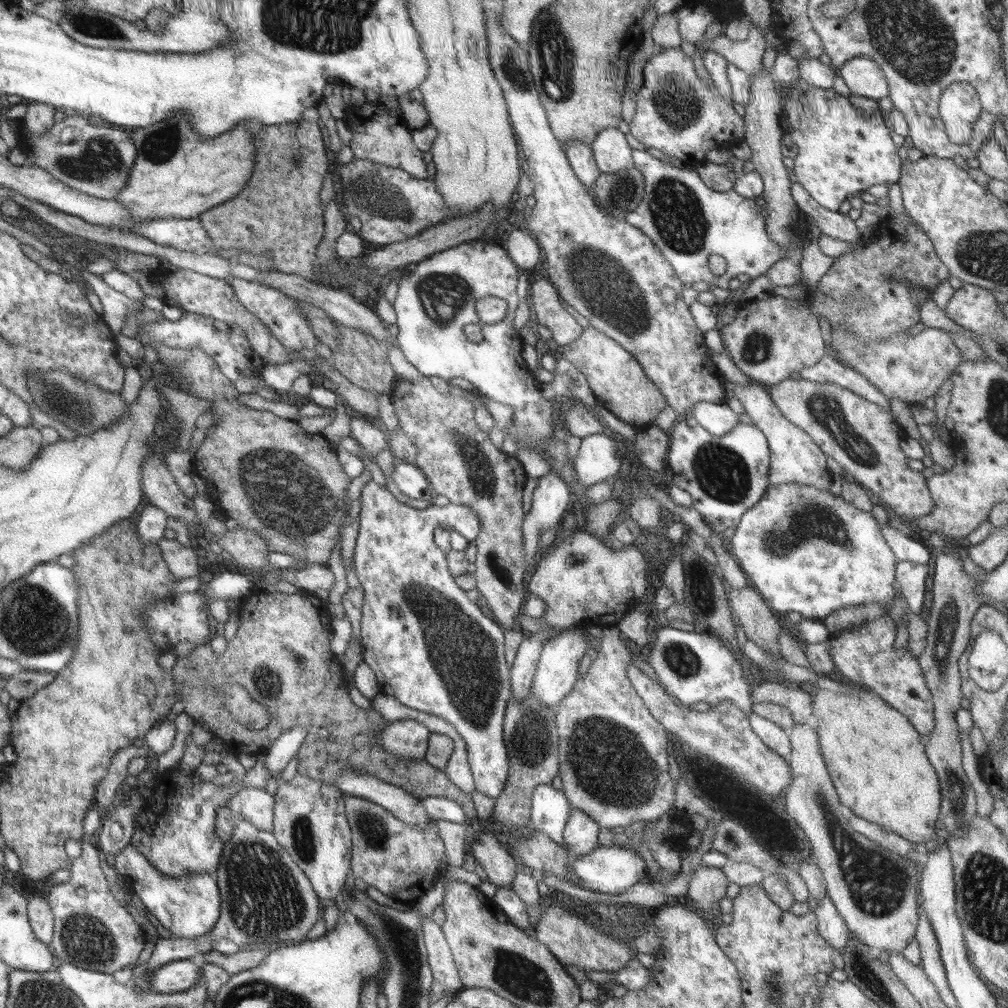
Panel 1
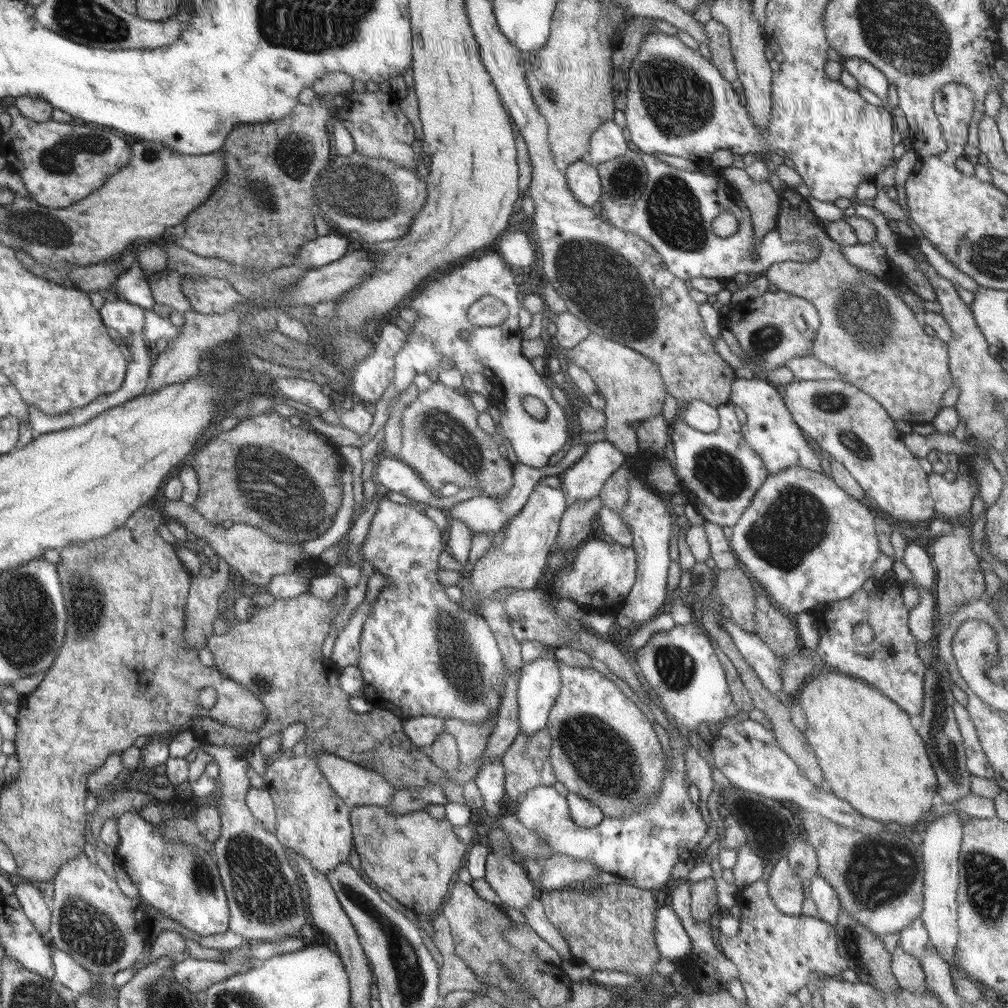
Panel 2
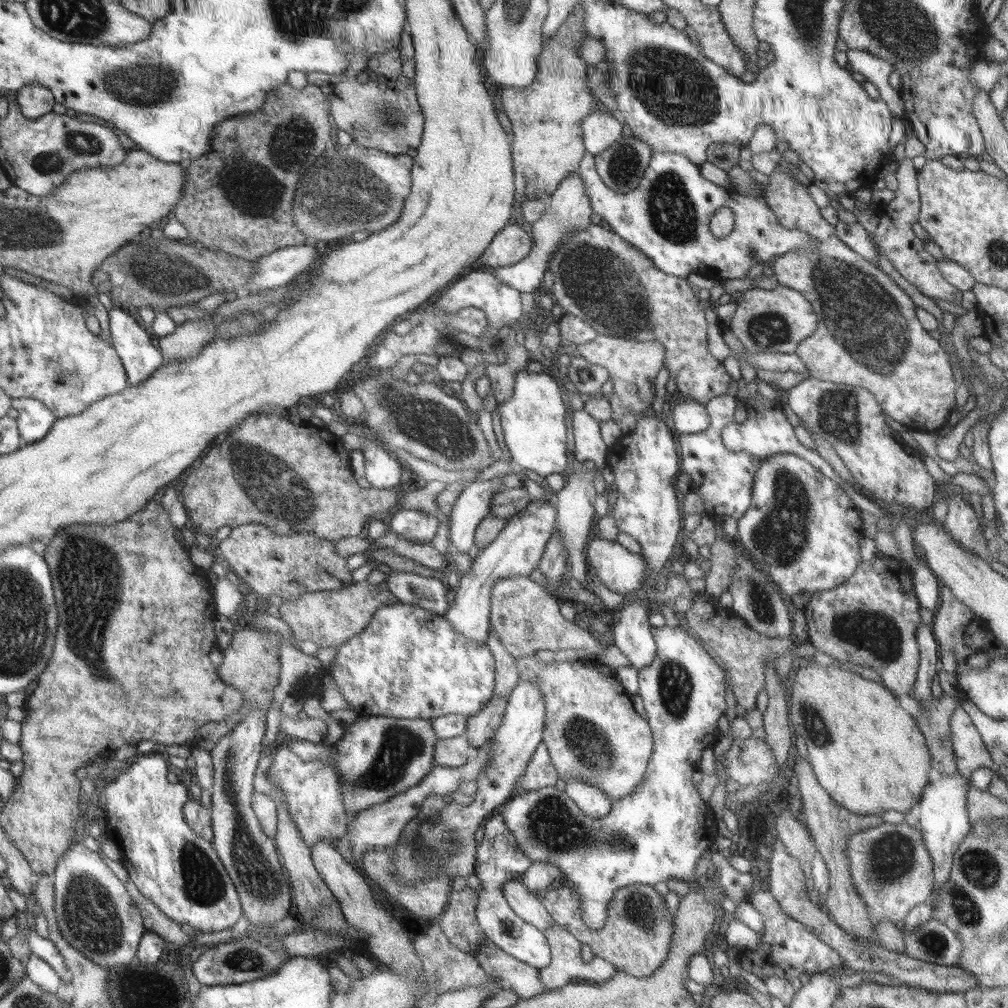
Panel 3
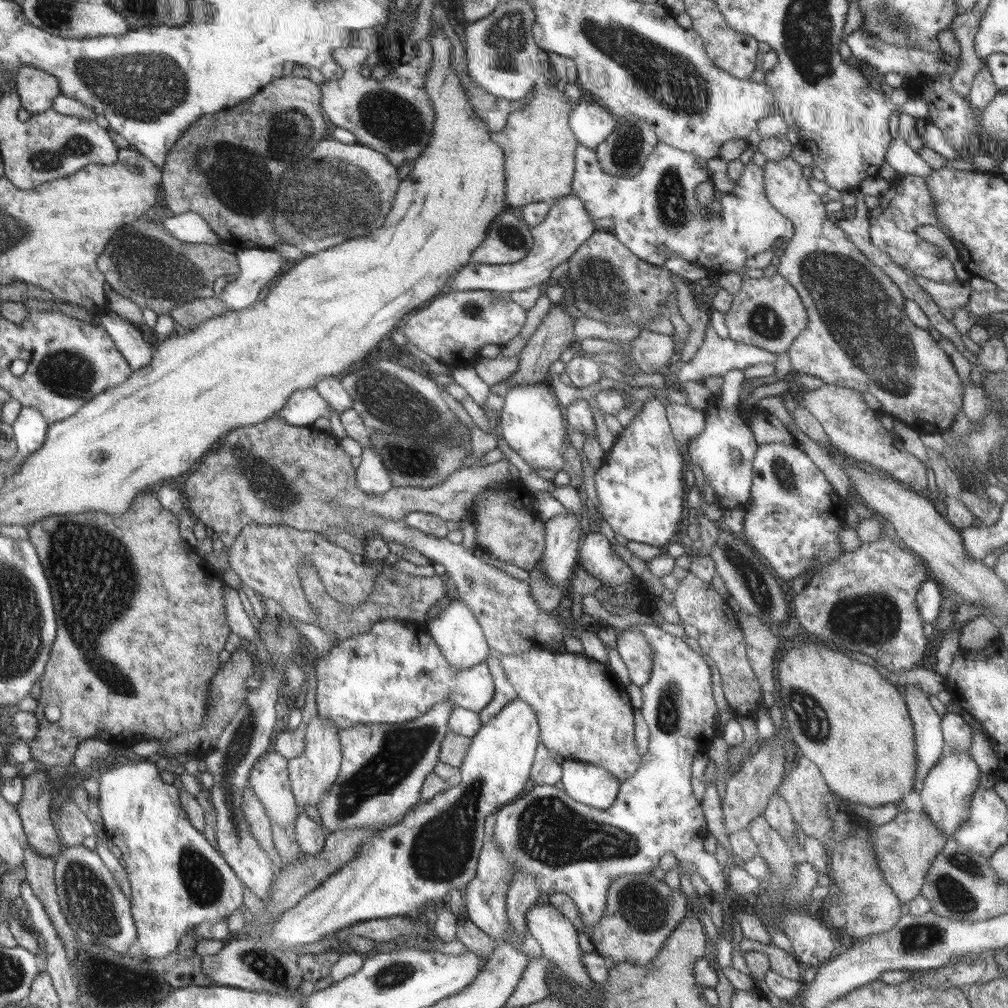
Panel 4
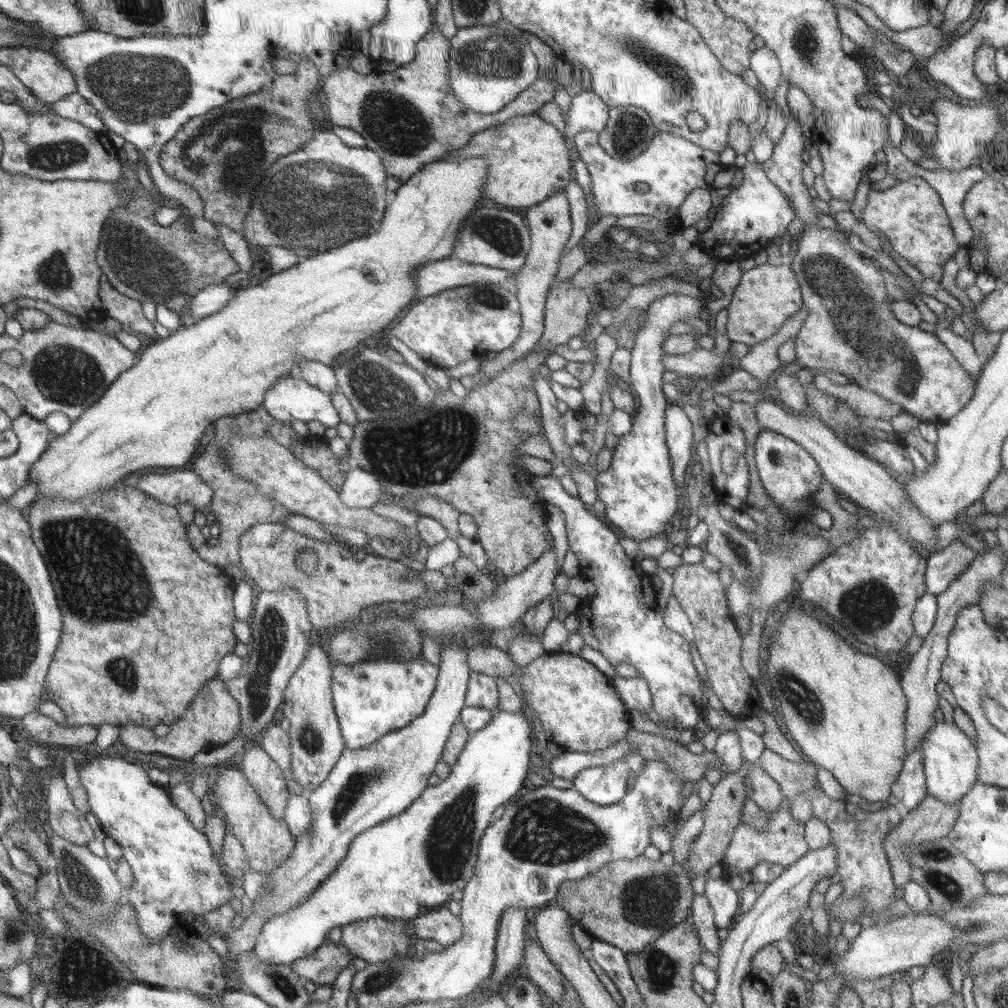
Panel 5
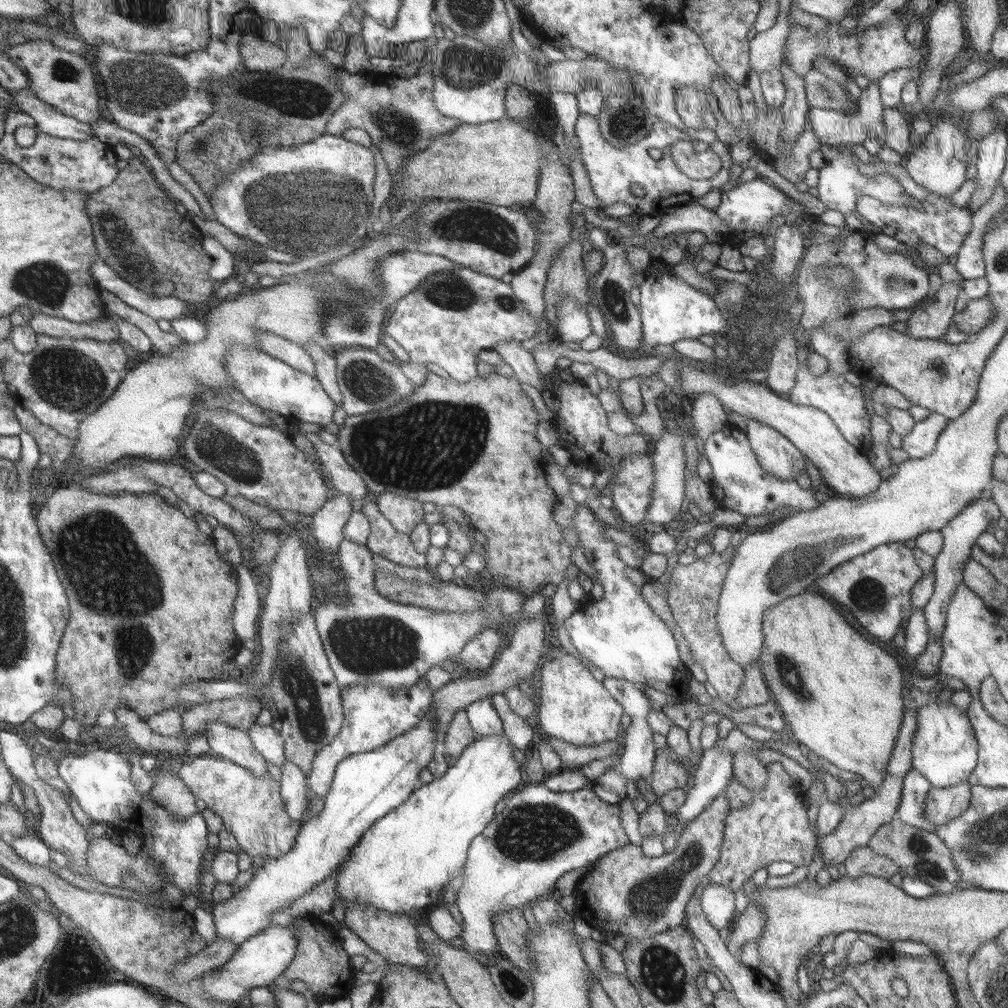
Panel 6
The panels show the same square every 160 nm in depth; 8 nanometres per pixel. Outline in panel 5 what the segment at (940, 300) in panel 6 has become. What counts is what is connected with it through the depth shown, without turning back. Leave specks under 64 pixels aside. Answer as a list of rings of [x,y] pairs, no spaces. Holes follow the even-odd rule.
[[[938,317],[938,323],[934,324],[934,333],[948,347],[948,350],[957,358],[961,367],[974,379],[979,378],[983,364],[978,359],[978,354],[971,342],[964,336],[956,335],[950,325],[952,319]]]

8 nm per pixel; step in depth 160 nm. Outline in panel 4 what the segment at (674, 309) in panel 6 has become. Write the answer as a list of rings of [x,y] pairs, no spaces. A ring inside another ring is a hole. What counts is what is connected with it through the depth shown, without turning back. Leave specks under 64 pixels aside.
[[[657,396],[650,397],[646,403],[643,404],[642,409],[638,414],[632,419],[630,424],[624,427],[624,430],[616,437],[613,442],[612,447],[608,452],[605,453],[603,457],[603,463],[601,467],[595,472],[595,488],[596,496],[598,497],[600,507],[602,507],[602,514],[604,519],[612,528],[615,534],[621,534],[628,541],[640,542],[641,544],[648,544],[652,547],[657,547],[662,550],[662,546],[666,546],[674,534],[676,534],[676,526],[682,518],[682,512],[684,512],[684,484],[682,484],[682,468],[684,468],[684,460],[680,456],[680,450],[678,450],[678,443],[674,432],[672,432],[671,423],[667,419],[667,409]]]

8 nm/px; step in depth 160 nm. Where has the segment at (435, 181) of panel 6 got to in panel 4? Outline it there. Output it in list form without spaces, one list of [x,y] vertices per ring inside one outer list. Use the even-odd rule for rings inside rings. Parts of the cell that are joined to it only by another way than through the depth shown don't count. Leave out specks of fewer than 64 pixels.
[[[542,81],[530,93],[532,98],[520,108],[512,111],[503,131],[492,135],[492,140],[500,145],[500,150],[506,157],[507,173],[507,199],[512,206],[526,206],[531,202],[553,202],[563,196],[568,196],[574,191],[576,170],[576,148],[579,142],[572,132],[570,125],[573,105],[565,95],[565,90],[546,84]]]

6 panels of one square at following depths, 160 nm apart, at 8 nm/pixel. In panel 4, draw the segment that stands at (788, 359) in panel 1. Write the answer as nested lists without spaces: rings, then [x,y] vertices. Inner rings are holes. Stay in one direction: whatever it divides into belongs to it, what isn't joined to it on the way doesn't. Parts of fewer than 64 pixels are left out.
[[[778,273],[770,278],[744,277],[739,293],[733,295],[733,303],[725,313],[729,340],[756,346],[774,354],[787,352],[808,323],[807,310],[799,293]]]

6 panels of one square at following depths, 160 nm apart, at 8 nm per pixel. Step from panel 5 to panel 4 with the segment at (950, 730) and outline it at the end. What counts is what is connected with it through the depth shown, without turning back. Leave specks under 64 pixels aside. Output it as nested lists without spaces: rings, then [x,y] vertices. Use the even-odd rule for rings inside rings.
[[[946,749],[943,758],[924,777],[919,795],[923,810],[941,830],[945,839],[952,839],[957,828],[960,828],[970,814],[973,792],[979,789],[980,775],[978,764],[973,760],[970,751]]]

